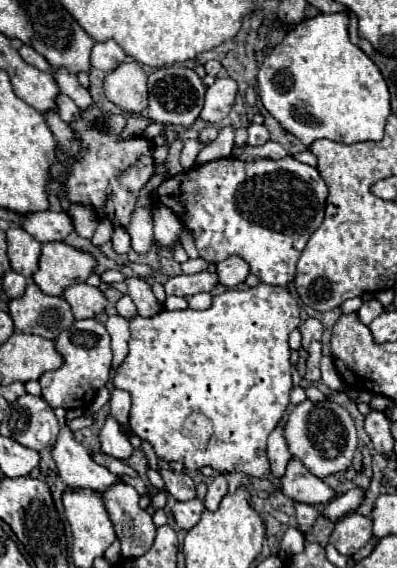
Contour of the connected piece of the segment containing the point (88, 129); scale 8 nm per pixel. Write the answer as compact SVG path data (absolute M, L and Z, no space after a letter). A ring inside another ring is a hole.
M96 104L80 110L80 120L70 122L70 126L74 130L74 140L80 142L80 150L76 156L68 156L62 146L56 146L56 162L50 166L48 188L56 196L66 196L74 204L94 208L100 218L108 216L114 226L126 228L136 208L140 190L154 174L154 144L144 136L120 140L120 134L126 126L126 116L104 112ZM58 176L64 176L64 182L58 182Z

